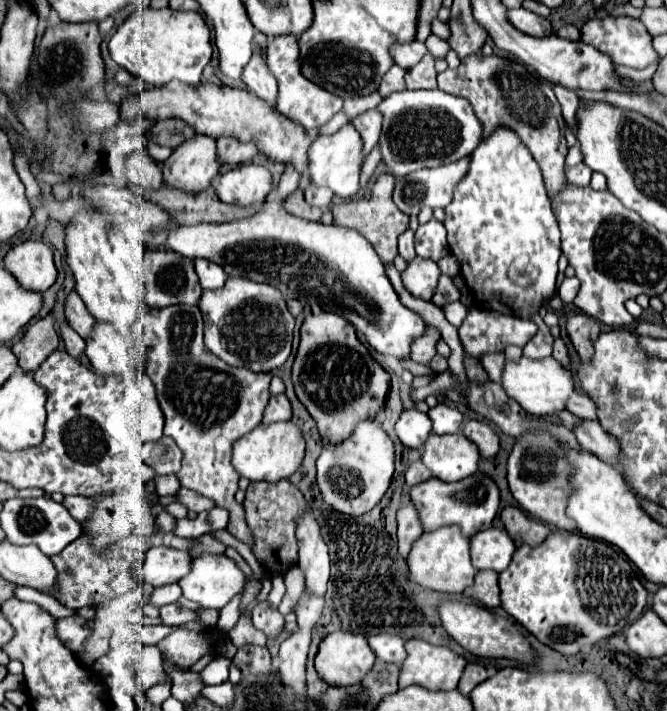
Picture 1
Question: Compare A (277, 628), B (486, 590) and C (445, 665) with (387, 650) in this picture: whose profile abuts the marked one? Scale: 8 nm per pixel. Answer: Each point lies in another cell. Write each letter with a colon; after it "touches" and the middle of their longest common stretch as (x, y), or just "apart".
A: apart
B: apart
C: touches (406, 653)

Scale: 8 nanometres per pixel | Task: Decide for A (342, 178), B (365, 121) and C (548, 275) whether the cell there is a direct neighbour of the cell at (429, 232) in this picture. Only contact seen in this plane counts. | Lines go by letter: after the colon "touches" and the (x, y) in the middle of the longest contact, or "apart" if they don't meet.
A: apart
B: apart
C: touches (446, 236)

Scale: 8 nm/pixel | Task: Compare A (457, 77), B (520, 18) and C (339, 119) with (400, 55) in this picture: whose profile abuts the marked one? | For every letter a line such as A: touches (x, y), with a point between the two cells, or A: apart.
A: apart
B: apart
C: apart

